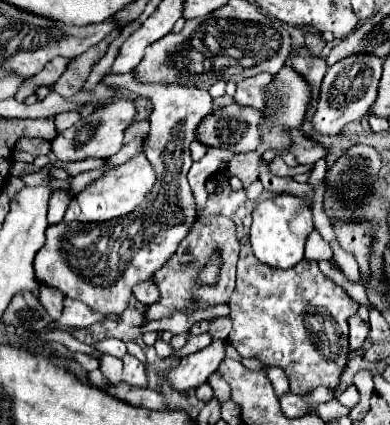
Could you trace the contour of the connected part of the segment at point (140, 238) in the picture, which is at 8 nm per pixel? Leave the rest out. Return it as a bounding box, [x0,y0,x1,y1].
[33,73,213,315]

